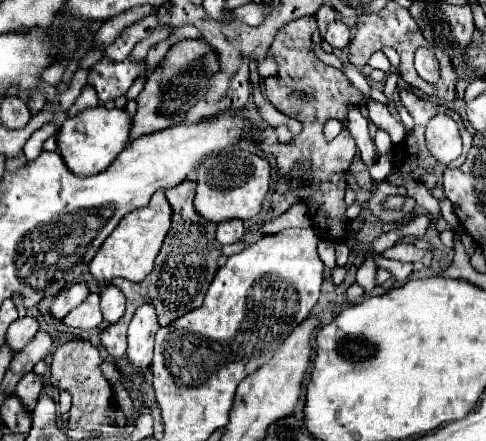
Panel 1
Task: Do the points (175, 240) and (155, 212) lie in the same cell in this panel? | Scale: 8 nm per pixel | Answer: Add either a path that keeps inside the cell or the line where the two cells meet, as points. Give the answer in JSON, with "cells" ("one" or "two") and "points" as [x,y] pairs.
{"cells":"two","points":[[140,282],[151,273],[155,258],[159,255],[159,250],[162,248],[165,236],[170,231],[172,208],[164,191]]}

